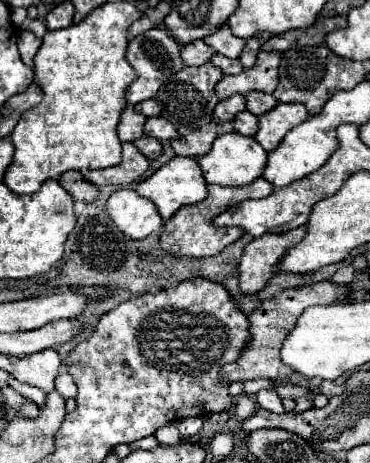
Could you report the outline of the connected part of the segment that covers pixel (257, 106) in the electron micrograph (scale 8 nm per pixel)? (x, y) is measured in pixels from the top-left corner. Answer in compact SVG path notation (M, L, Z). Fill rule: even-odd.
M253 91L253 93L247 93L247 95L245 95L245 107L247 107L247 111L251 111L253 115L259 115L259 113L269 111L275 103L277 103L277 101L275 101L269 93Z

